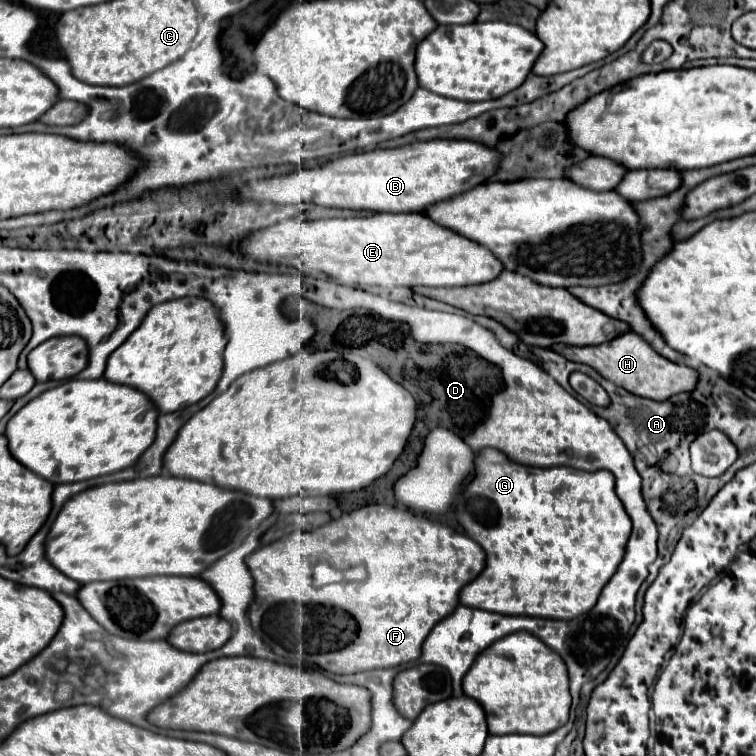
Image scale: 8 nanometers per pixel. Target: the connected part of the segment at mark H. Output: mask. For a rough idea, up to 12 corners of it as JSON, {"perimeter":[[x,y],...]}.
{"perimeter":[[636,332],[552,350],[636,396],[692,392],[698,372],[660,356]]}

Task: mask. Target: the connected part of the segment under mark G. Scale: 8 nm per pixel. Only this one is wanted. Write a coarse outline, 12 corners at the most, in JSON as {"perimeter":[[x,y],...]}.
{"perimeter":[[484,448],[456,502],[470,608],[572,620],[632,520],[608,470]]}

